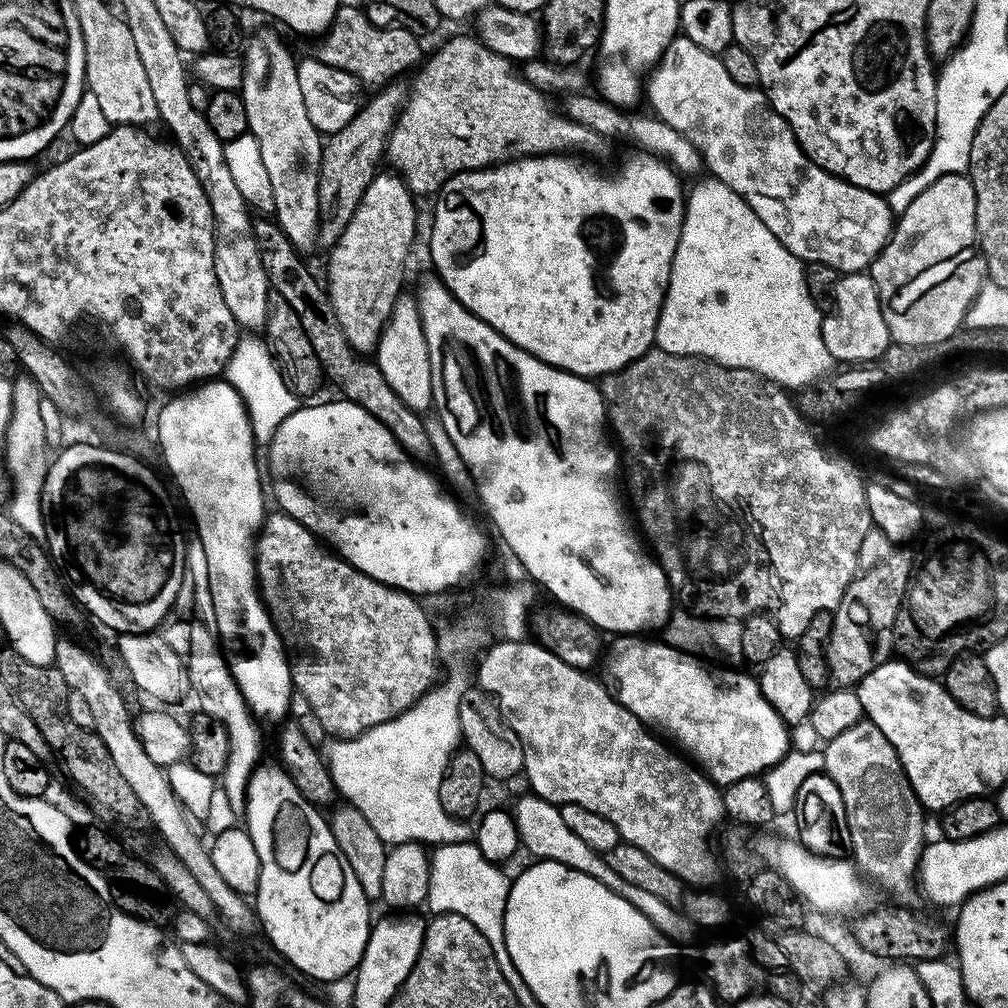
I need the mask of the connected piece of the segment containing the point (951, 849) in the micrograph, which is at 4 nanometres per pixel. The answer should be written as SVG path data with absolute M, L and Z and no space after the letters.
M938 838L938 841L929 841L923 851L921 852L920 863L918 865L918 884L922 892L925 892L928 899L940 906L958 906L969 898L973 893L980 891L983 888L987 888L992 884L996 884L1002 878L1002 872L1000 872L1000 848L996 844L984 844L988 842L981 842L980 840L945 840Z

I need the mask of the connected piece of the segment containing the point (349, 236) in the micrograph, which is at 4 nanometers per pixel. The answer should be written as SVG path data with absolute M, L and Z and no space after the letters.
M377 174L370 186L366 186L358 210L354 210L340 239L331 245L332 253L328 256L328 301L332 303L338 326L342 326L342 334L346 334L353 350L361 354L375 349L394 302L402 295L404 263L416 236L417 201L399 175L391 175Z

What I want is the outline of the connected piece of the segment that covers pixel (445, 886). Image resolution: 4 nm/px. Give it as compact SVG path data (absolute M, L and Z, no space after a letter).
M475 842L442 844L435 850L437 852L433 851L430 856L432 869L430 870L430 886L426 901L426 908L429 908L429 913L453 912L454 914L462 914L462 918L474 922L474 926L478 926L478 930L486 938L486 942L490 942L490 946L494 950L494 958L498 958L498 966L505 970L511 969L512 959L510 958L510 950L506 950L506 938L504 937L504 911L508 901L509 877L504 877L487 860L489 857L480 850Z

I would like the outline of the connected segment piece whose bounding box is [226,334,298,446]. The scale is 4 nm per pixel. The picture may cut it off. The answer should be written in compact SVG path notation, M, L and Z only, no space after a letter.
M244 334L237 339L236 348L228 360L226 379L234 386L236 393L244 399L248 419L252 422L252 435L261 445L267 446L272 440L272 435L278 430L278 426L282 426L282 422L286 422L286 418L296 412L298 398L286 386L282 374L276 368L276 361L272 359L272 353L268 350L267 343L264 343L259 335Z

